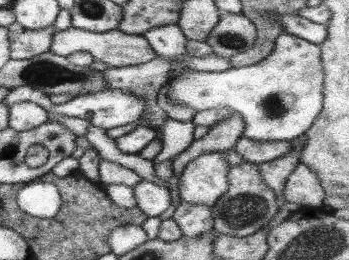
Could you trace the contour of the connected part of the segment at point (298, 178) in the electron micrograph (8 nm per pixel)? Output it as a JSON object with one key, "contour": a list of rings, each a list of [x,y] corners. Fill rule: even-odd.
{"contour":[[[299,163],[298,167],[290,174],[284,188],[284,199],[286,201],[306,205],[306,207],[312,209],[324,209],[325,195],[326,191],[322,189],[316,173],[302,163]]]}

